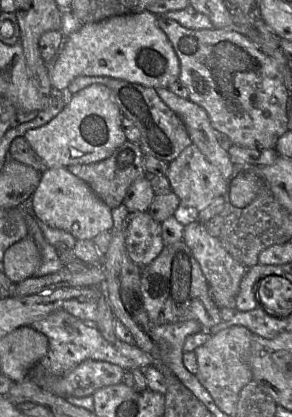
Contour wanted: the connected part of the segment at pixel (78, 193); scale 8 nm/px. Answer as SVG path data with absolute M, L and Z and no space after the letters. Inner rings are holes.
M49 168L31 197L37 218L48 226L70 233L76 240L93 240L113 227L112 210L91 190L89 185L67 168Z

